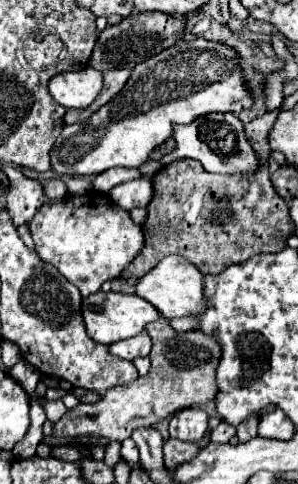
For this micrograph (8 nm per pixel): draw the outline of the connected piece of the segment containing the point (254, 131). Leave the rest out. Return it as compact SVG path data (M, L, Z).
M280 108L272 110L272 112L266 112L264 116L252 120L250 124L246 124L246 134L248 134L252 146L254 146L254 148L264 156L264 162L266 162L268 156L270 156L268 136L270 136L270 130L272 130L272 126L274 126L278 114L280 114Z

